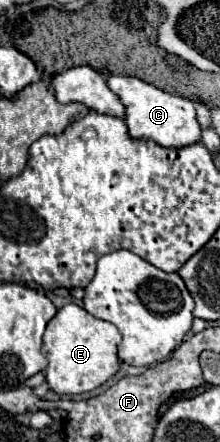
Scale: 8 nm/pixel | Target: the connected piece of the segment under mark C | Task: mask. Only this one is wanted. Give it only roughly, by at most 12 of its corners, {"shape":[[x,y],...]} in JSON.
{"shape":[[107,77],[131,137],[201,141],[195,103],[137,77]]}

